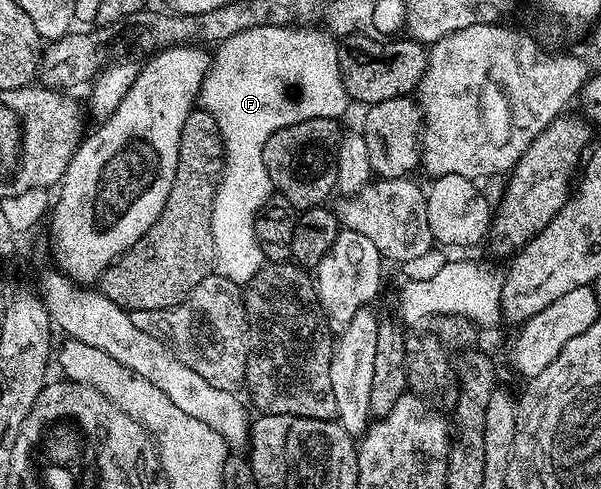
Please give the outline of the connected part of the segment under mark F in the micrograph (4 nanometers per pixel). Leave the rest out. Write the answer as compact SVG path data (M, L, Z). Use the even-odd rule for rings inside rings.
M253 26L249 30L241 30L241 34L233 34L233 38L225 38L223 43L214 49L211 69L207 71L207 76L203 80L203 84L199 87L198 107L205 109L209 114L213 114L213 118L217 122L217 126L221 130L221 138L223 139L223 150L225 153L225 163L223 166L223 176L219 180L219 189L217 190L217 198L213 206L213 222L211 229L213 230L213 246L215 247L215 266L214 271L220 276L229 278L237 285L246 286L265 266L263 259L263 251L257 242L257 230L255 229L255 219L259 216L261 206L273 194L271 187L271 179L265 170L265 162L263 161L263 151L265 150L265 142L279 128L284 128L287 124L296 124L302 120L309 118L329 118L330 120L339 120L347 112L347 104L349 105L349 97L343 79L341 78L341 66L339 65L339 44L326 31L315 32L311 26Z

